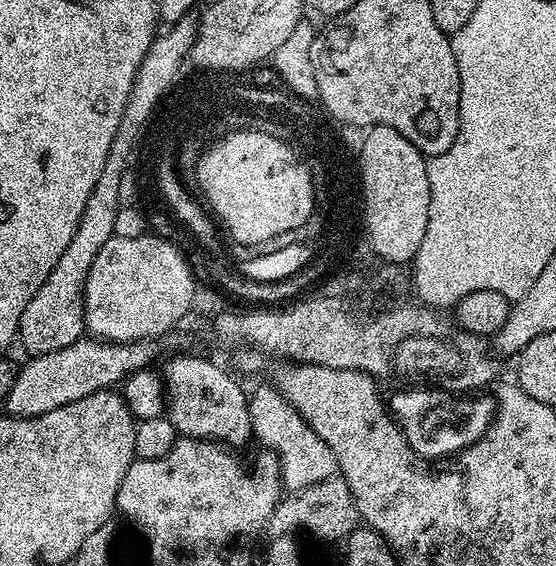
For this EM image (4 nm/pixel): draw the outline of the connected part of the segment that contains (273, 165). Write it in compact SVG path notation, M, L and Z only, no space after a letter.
M237 133L237 137L228 137L217 145L217 149L213 149L213 153L209 153L209 158L201 156L199 167L202 174L200 192L205 192L210 205L208 208L217 212L216 220L223 229L225 224L234 242L263 243L265 237L273 237L273 233L281 233L281 229L289 229L289 225L305 221L305 213L309 213L309 177L305 177L305 169L289 157L289 149L285 149L285 145L277 145L277 141L261 137L261 133Z

